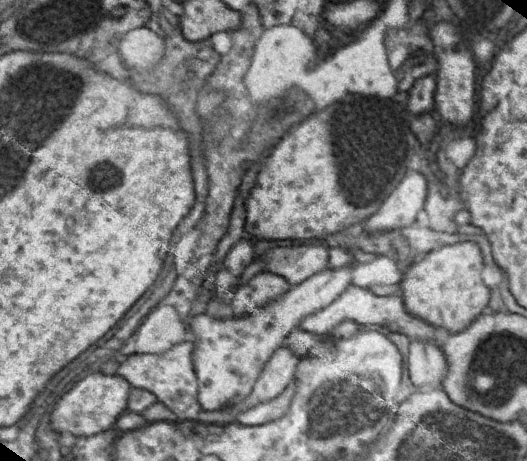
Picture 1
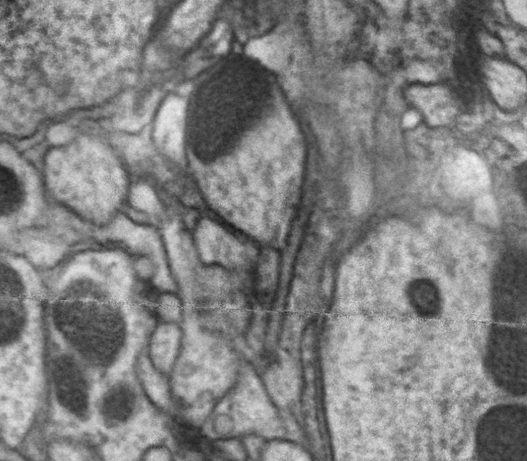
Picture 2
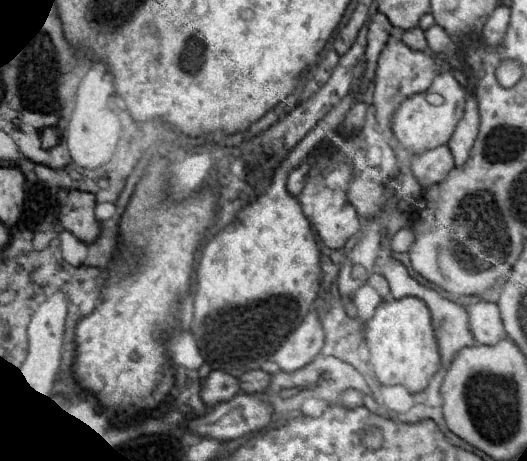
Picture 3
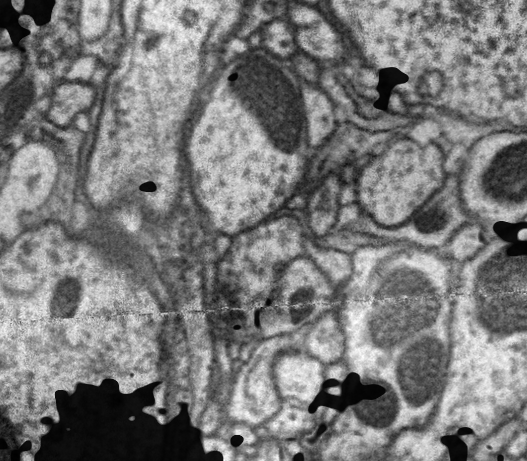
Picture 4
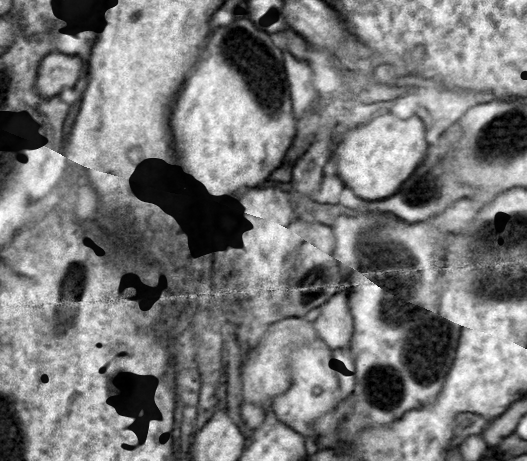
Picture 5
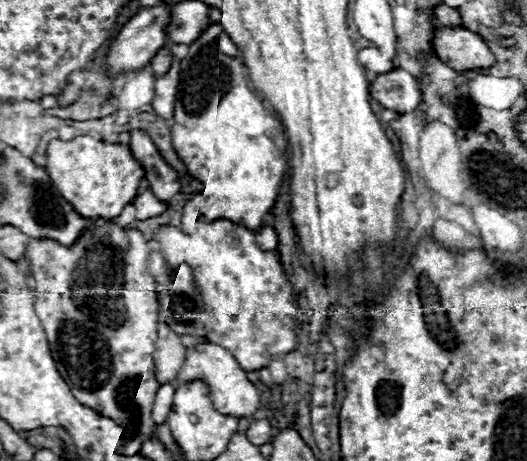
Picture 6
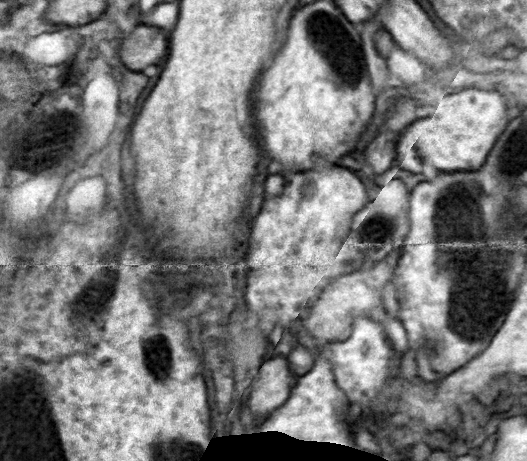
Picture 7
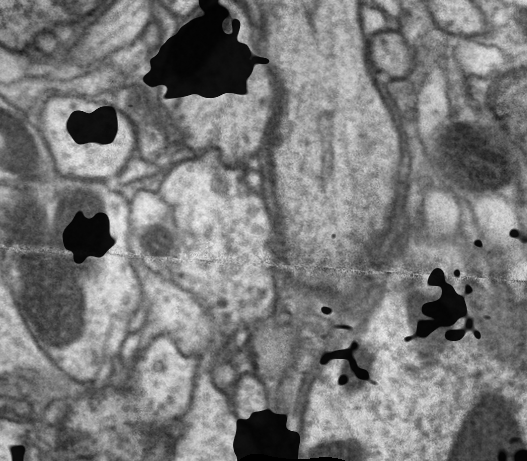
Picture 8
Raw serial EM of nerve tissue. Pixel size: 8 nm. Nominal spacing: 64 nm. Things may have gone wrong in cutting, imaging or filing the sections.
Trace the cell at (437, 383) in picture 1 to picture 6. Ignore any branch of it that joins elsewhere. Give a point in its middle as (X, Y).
(11, 244)

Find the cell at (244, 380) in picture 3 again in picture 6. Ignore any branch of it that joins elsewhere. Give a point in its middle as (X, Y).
(160, 62)

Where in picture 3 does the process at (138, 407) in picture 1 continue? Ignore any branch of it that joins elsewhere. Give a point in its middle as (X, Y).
(414, 38)

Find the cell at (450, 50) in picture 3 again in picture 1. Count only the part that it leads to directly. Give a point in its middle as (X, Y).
(128, 422)

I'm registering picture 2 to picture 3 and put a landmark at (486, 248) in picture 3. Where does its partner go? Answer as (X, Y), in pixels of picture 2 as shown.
(74, 308)

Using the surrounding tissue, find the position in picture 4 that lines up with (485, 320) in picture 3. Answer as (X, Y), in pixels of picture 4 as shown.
(457, 245)

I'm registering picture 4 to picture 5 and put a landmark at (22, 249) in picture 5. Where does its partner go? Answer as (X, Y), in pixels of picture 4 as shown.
(14, 265)

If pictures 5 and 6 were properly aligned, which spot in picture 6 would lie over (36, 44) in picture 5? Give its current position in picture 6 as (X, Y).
(418, 61)

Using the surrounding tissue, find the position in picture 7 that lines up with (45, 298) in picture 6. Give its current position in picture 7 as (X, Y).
(514, 249)

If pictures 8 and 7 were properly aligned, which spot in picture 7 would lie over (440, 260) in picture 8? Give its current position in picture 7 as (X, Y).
(83, 250)

